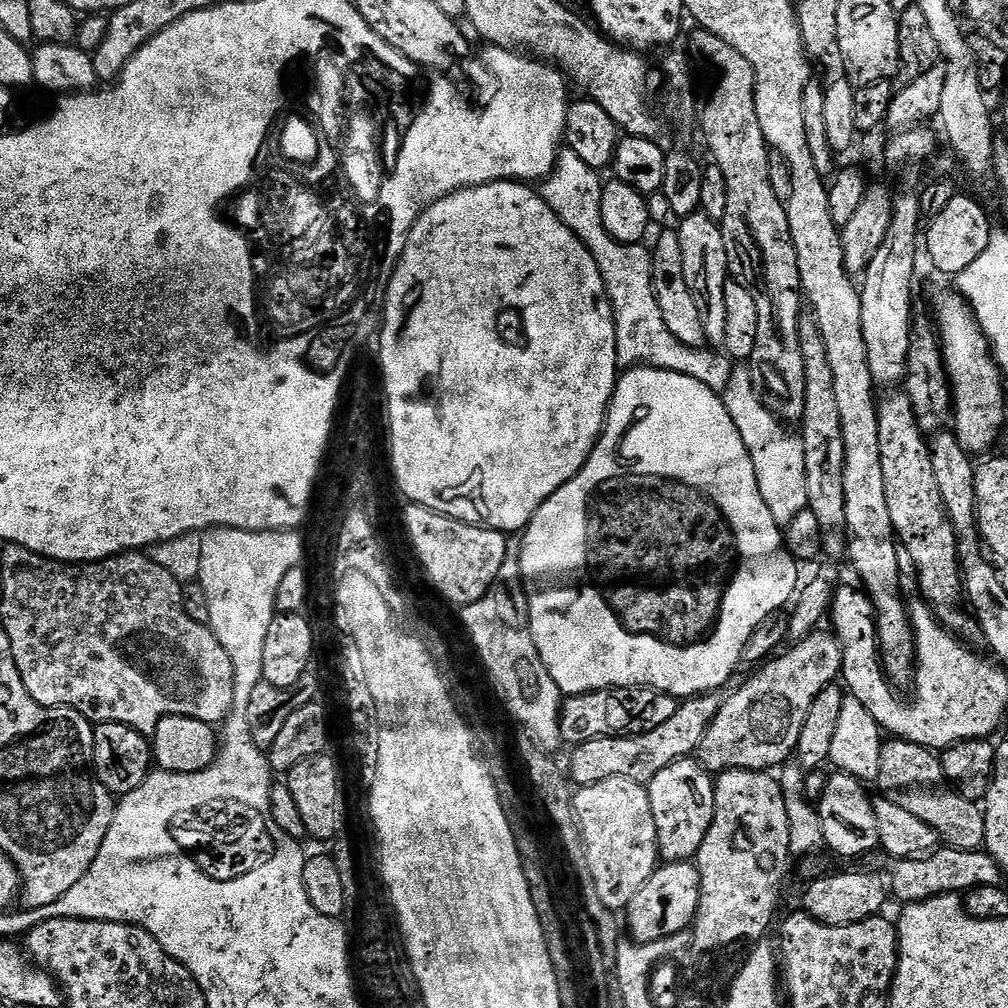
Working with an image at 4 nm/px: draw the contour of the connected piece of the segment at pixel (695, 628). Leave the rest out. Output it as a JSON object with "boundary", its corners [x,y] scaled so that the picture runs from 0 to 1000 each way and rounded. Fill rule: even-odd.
{"boundary":[[[638,363],[622,366],[612,376],[599,427],[575,469],[528,511],[516,536],[516,562],[516,574],[524,587],[524,616],[530,641],[534,641],[546,673],[550,673],[561,691],[602,683],[648,683],[672,692],[709,688],[729,669],[730,662],[735,662],[738,643],[750,622],[761,611],[771,610],[777,604],[774,602],[791,590],[795,578],[792,558],[778,542],[775,521],[768,518],[760,498],[756,498],[740,438],[736,438],[736,431],[732,431],[732,423],[728,423],[728,415],[724,415],[717,396],[696,383],[696,379],[681,375],[681,371]]]}

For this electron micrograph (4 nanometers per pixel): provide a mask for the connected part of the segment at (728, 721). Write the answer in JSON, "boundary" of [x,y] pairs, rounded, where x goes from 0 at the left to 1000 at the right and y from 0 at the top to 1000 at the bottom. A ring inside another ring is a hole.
{"boundary":[[[821,625],[806,627],[785,641],[786,647],[763,654],[747,675],[740,676],[723,694],[715,697],[692,743],[693,757],[703,766],[713,768],[729,762],[745,766],[770,764],[787,753],[808,692],[830,678],[835,645]]]}

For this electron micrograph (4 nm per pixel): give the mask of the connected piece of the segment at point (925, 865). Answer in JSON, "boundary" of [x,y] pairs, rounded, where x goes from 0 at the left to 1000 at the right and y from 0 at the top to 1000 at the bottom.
{"boundary":[[[934,839],[924,849],[918,849],[916,853],[891,853],[888,854],[887,860],[889,860],[889,885],[887,881],[887,889],[888,892],[889,889],[893,892],[894,898],[910,897],[928,889],[959,887],[974,879],[989,879],[994,872],[994,866],[992,860],[988,858],[988,852],[976,843],[950,843],[949,841]]]}

